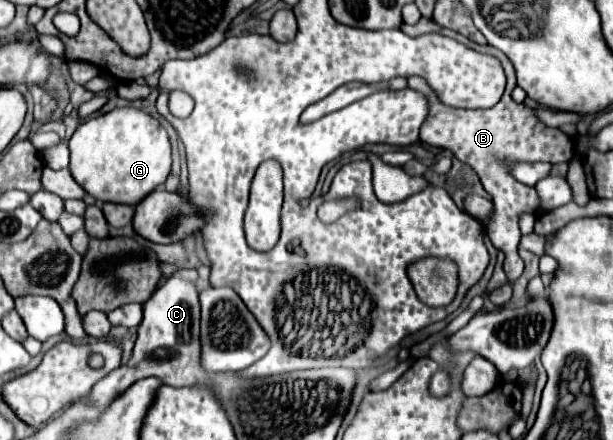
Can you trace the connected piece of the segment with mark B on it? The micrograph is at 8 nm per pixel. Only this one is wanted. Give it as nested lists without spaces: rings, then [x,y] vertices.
[[[423,19],[417,25],[401,25],[401,31],[405,35],[423,35],[423,33],[439,33],[439,35],[451,35],[453,39],[457,39],[459,43],[467,45],[469,49],[475,49],[479,53],[487,53],[493,55],[501,61],[505,75],[507,75],[507,89],[501,97],[501,101],[491,107],[491,109],[457,109],[457,107],[449,107],[445,103],[441,103],[441,99],[433,92],[424,79],[418,76],[411,76],[407,79],[408,87],[411,89],[419,89],[423,93],[431,105],[431,113],[425,119],[423,127],[421,127],[421,135],[419,139],[427,145],[433,147],[441,147],[441,149],[449,149],[461,163],[467,163],[481,179],[483,189],[491,195],[493,199],[493,207],[495,207],[495,217],[489,223],[487,235],[491,239],[491,243],[505,253],[505,273],[507,277],[513,281],[523,273],[523,259],[517,253],[519,247],[519,219],[525,213],[531,215],[539,215],[539,195],[535,191],[535,187],[529,185],[521,185],[519,181],[515,181],[505,167],[499,163],[499,159],[507,159],[507,161],[549,161],[549,163],[561,163],[561,161],[569,161],[573,155],[573,139],[567,137],[563,131],[553,129],[543,125],[531,107],[515,103],[511,99],[511,91],[515,87],[515,71],[511,61],[495,47],[489,45],[477,45],[473,41],[469,41],[467,37],[443,29],[439,27],[433,19]]]

